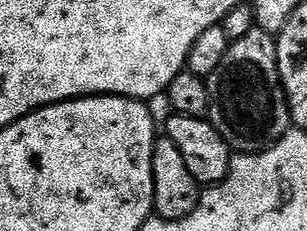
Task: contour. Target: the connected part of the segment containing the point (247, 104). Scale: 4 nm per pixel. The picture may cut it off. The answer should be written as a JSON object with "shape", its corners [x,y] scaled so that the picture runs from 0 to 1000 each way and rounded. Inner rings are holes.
{"shape":[[[831,113],[818,139],[795,147],[795,165],[759,177],[743,234],[730,234],[730,268],[717,268],[697,316],[668,333],[668,351],[684,541],[736,602],[736,628],[765,662],[853,658],[883,641],[928,571],[948,567],[945,463],[906,316],[906,195],[896,160],[860,130]]]}

